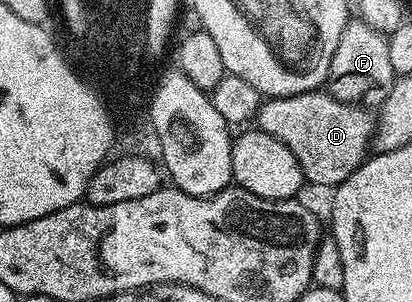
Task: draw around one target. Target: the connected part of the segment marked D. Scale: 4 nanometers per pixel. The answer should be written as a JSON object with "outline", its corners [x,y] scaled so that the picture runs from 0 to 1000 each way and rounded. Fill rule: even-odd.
{"outline":[[[782,291],[687,325],[646,325],[621,381],[624,427],[680,464],[680,477],[718,517],[735,593],[750,613],[755,603],[794,623],[845,596],[888,533],[910,414],[910,381],[891,354],[816,331]]]}

